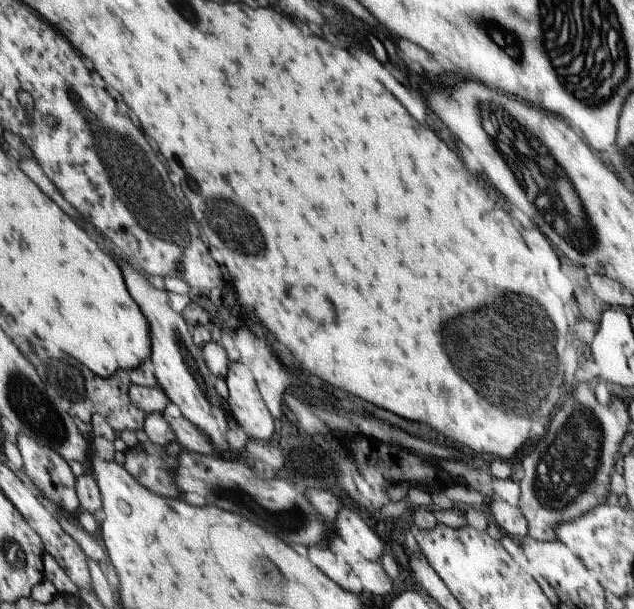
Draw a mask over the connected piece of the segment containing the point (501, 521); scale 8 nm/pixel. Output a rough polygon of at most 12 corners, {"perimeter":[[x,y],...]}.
{"perimeter":[[498,497],[490,509],[498,527],[519,541],[528,521],[519,505]]}

